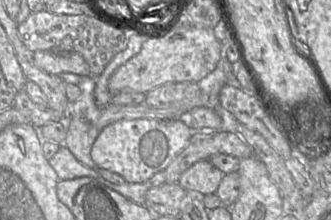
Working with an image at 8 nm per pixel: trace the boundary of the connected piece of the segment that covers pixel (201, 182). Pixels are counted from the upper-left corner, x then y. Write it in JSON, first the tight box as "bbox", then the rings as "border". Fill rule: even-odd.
{"bbox":[178,160,224,195],"border":[[[201,160],[182,173],[178,184],[186,191],[209,195],[216,193],[224,175],[209,160]]]}

